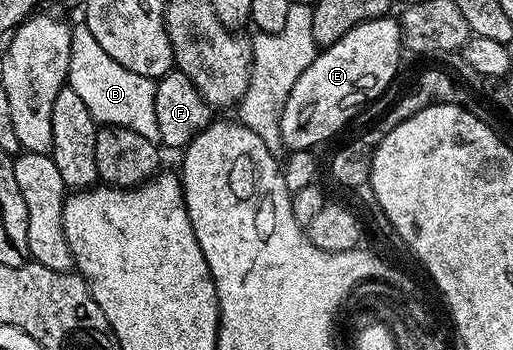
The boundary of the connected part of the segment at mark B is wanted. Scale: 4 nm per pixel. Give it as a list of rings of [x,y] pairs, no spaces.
[[[86,23],[76,24],[71,30],[69,43],[69,87],[77,91],[77,96],[89,107],[89,115],[100,126],[116,125],[129,127],[129,131],[137,131],[137,135],[145,135],[145,139],[159,141],[157,131],[157,103],[155,102],[156,82],[145,75],[137,75],[137,71],[129,71],[117,63],[97,39],[93,39],[93,31],[89,31]]]

